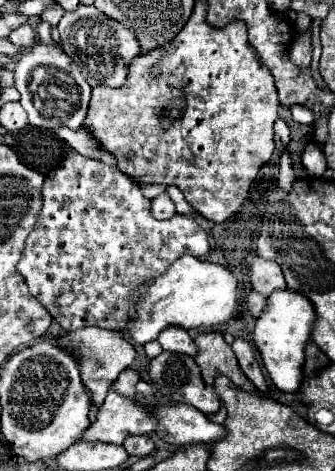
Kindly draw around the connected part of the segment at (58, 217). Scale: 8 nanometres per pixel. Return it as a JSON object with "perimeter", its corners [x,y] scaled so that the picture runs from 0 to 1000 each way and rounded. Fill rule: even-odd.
{"perimeter":[[[209,323],[197,331],[197,340],[185,344],[185,352],[173,352],[161,365],[149,365],[137,374],[137,391],[125,399],[125,416],[131,416],[131,437],[125,446],[113,450],[113,467],[107,467],[107,480],[96,488],[96,497],[84,501],[78,510],[78,527],[72,527],[72,539],[66,539],[66,552],[54,561],[54,573],[66,573],[66,586],[90,611],[90,624],[131,645],[131,654],[149,662],[149,671],[197,701],[197,705],[221,705],[221,701],[239,701],[239,696],[257,696],[257,692],[299,692],[299,696],[322,696],[322,701],[364,701],[376,696],[376,688],[388,688],[388,679],[400,679],[400,658],[406,658],[406,637],[412,637],[412,611],[424,611],[424,603],[448,603],[448,594],[460,594],[466,586],[484,586],[507,561],[519,552],[531,552],[537,544],[549,544],[555,535],[573,539],[573,544],[615,544],[627,535],[627,493],[603,488],[597,476],[573,463],[573,459],[555,459],[555,454],[519,454],[513,463],[501,467],[460,467],[448,459],[448,425],[436,425],[412,399],[412,391],[400,391],[376,369],[364,369],[358,361],[346,357],[328,357],[316,352],[310,344],[293,344],[293,340],[269,340],[257,331],[239,331],[233,323]]]}

